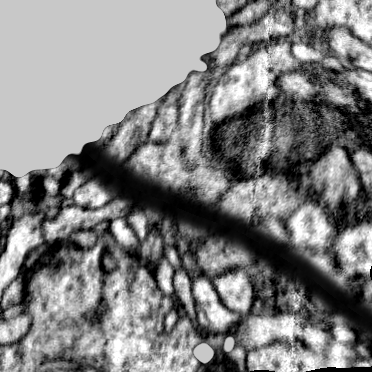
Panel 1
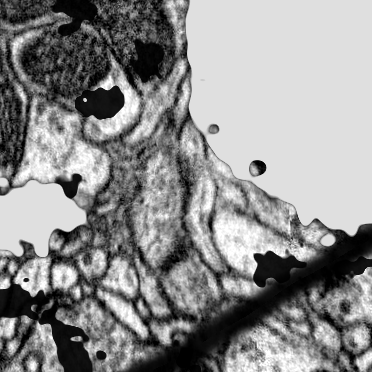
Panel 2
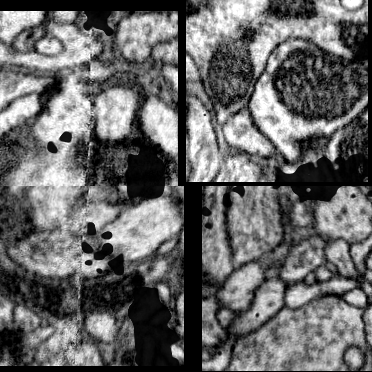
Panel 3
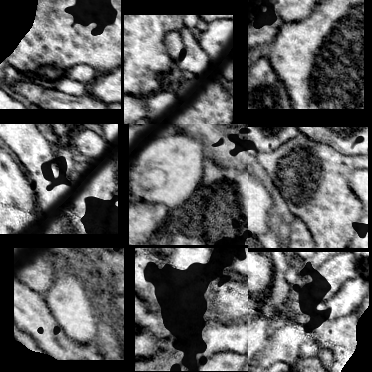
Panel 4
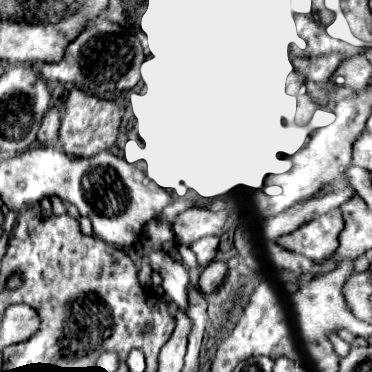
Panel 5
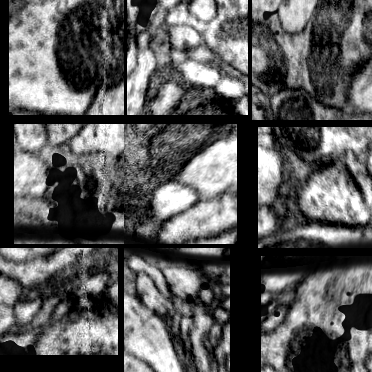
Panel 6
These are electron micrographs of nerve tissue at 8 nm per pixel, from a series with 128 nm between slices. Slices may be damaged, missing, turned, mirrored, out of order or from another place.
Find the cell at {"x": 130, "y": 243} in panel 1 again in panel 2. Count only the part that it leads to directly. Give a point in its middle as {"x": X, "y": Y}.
{"x": 124, "y": 312}

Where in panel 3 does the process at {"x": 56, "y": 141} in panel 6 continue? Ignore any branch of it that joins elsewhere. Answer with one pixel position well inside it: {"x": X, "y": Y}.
{"x": 12, "y": 85}

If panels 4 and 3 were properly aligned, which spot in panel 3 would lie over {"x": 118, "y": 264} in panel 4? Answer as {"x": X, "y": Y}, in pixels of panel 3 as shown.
{"x": 49, "y": 234}

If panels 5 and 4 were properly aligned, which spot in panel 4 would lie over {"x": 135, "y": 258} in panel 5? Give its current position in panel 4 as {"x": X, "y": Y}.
{"x": 112, "y": 74}

